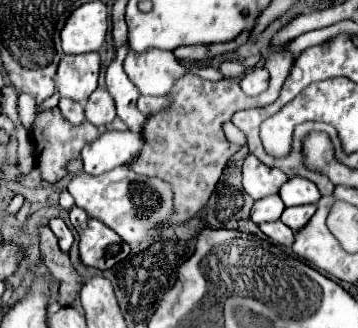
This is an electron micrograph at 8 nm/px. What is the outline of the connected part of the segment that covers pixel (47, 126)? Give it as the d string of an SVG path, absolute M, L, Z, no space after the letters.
M43 110L41 114L37 114L35 118L35 128L31 130L31 142L35 146L35 158L37 158L37 168L41 172L41 178L49 184L55 184L59 182L67 172L65 172L65 166L71 158L77 158L83 150L85 144L97 140L97 136L101 136L105 132L105 128L97 128L93 124L89 124L85 120L85 124L73 128L73 124L69 124L61 114L59 110L53 112L53 110Z

